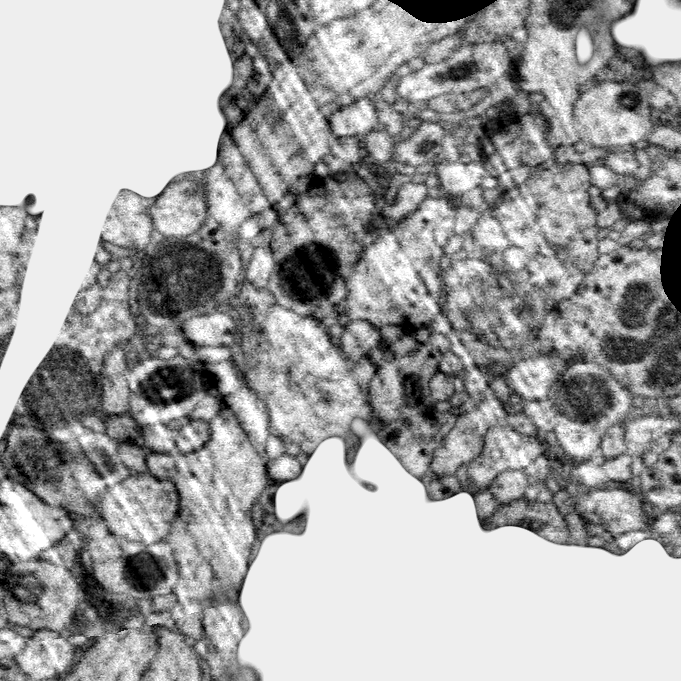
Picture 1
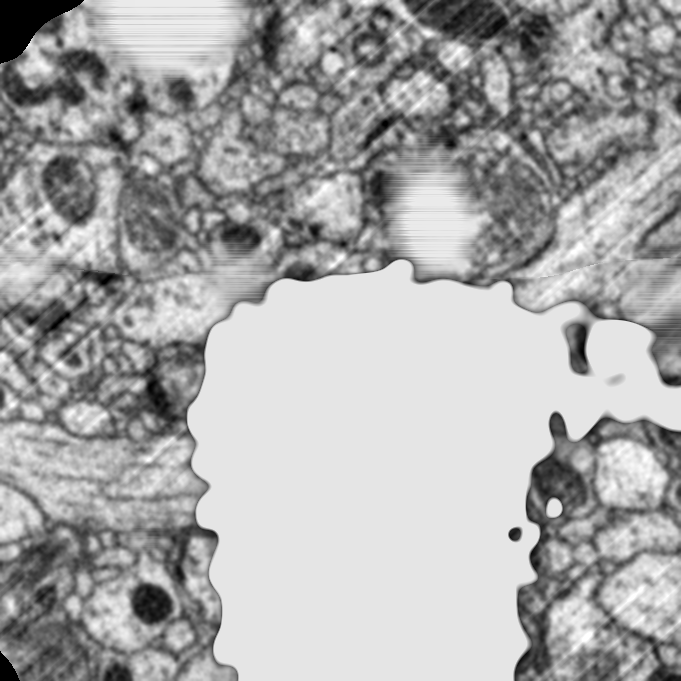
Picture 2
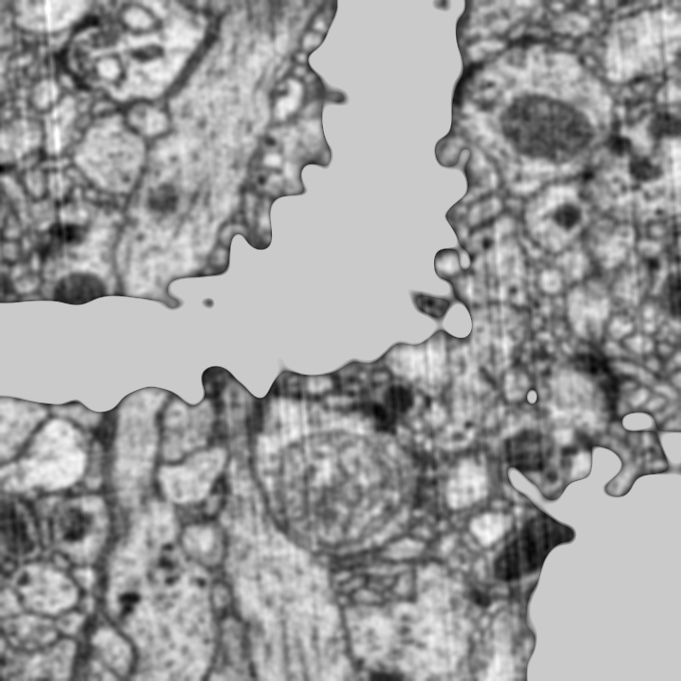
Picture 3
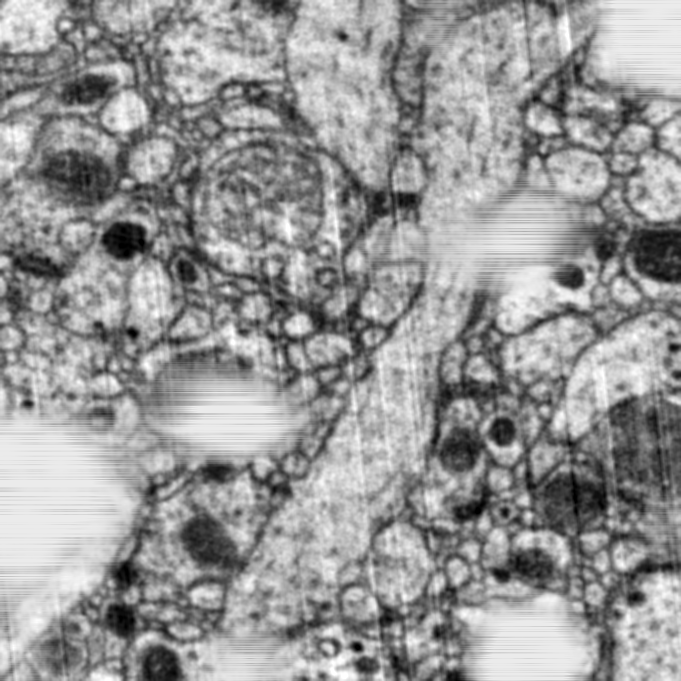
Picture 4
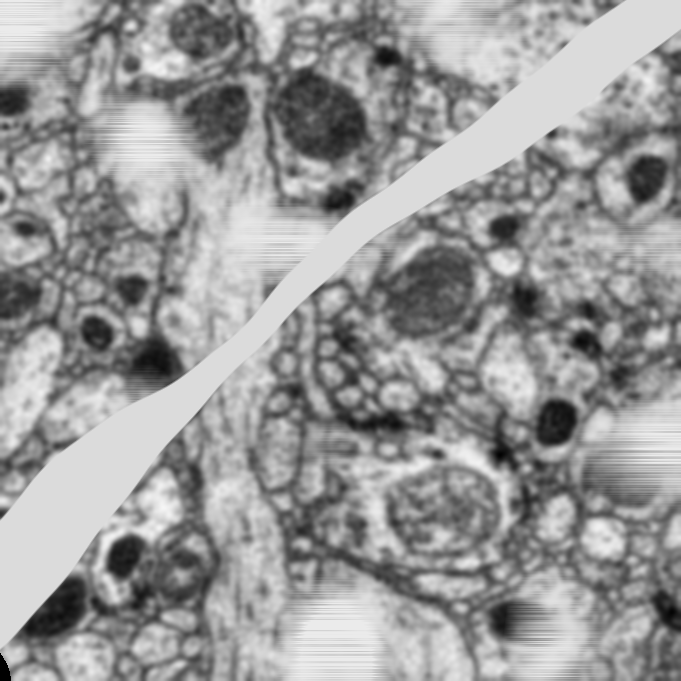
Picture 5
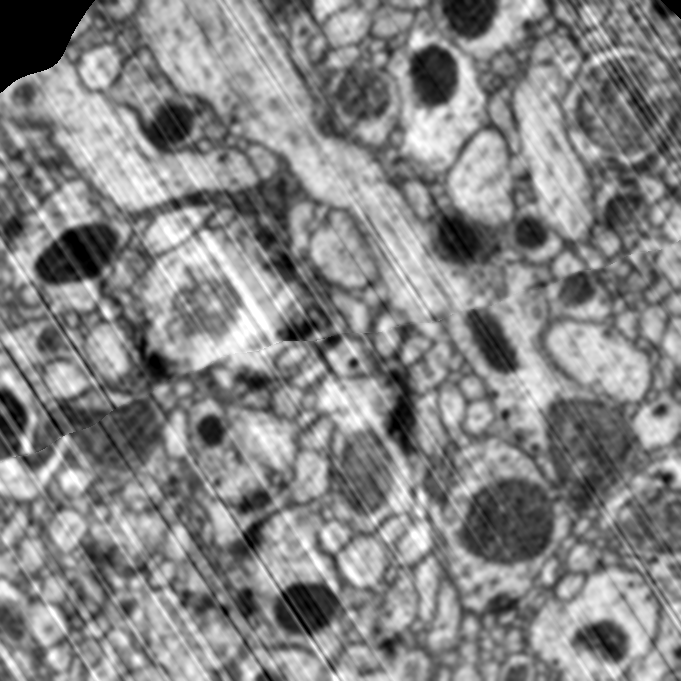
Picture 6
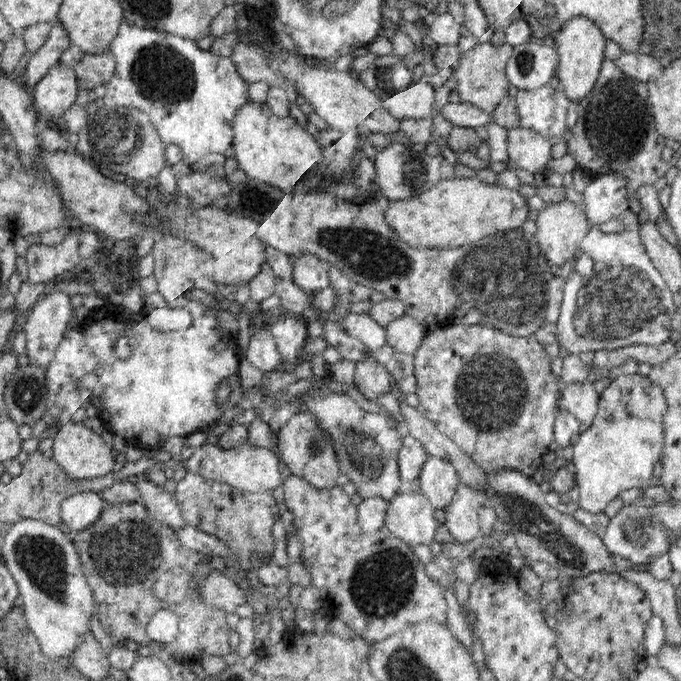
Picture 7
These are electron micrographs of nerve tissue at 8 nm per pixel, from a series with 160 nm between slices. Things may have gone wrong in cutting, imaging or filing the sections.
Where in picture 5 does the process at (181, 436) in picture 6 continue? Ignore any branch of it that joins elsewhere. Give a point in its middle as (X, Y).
(599, 427)

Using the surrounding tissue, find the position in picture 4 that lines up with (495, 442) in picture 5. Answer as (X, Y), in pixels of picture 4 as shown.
(195, 249)

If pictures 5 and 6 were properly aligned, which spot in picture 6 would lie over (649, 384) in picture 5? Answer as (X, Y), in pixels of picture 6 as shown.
(156, 520)

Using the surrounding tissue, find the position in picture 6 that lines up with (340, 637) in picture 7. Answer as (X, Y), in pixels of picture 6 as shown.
(244, 625)

